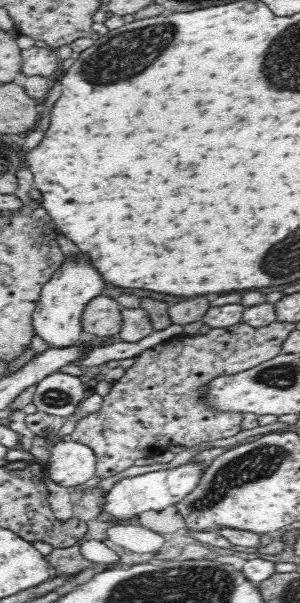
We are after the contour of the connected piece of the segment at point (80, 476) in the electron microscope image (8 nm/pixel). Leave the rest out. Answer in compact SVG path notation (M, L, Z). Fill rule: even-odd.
M57 438L52 443L49 465L45 472L58 485L71 489L97 475L96 462L93 449L87 445L74 440L64 442Z

